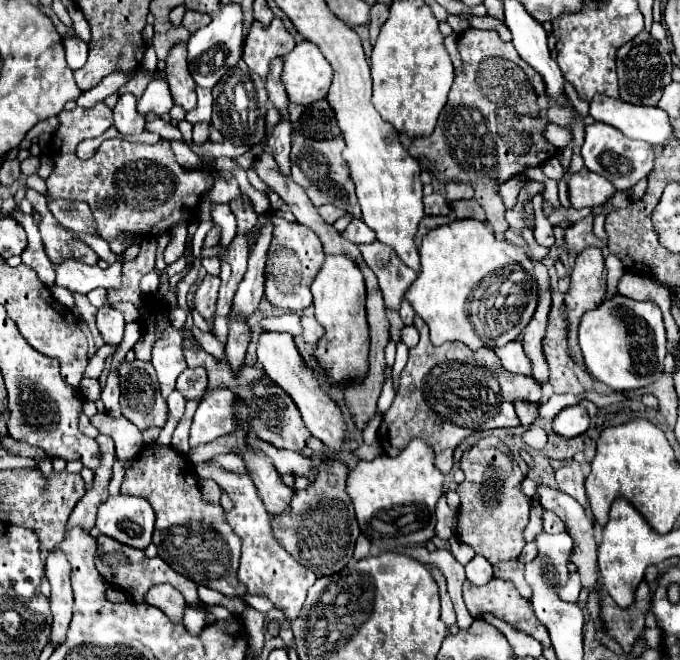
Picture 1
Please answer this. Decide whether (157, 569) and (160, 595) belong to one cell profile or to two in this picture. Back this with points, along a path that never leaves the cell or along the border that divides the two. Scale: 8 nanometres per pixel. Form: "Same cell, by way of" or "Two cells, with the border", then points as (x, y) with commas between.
Two cells, with the border (141, 602), (144, 595), (151, 588), (159, 584), (168, 584), (175, 587), (184, 596), (184, 599), (187, 601), (186, 605)

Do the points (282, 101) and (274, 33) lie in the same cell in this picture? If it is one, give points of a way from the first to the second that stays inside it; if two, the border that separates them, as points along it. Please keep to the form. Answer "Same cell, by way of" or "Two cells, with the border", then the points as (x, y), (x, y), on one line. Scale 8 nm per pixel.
Two cells, with the border (265, 80), (268, 76), (268, 73), (270, 72), (270, 67), (272, 66), (273, 60), (277, 59), (277, 56), (283, 58)

